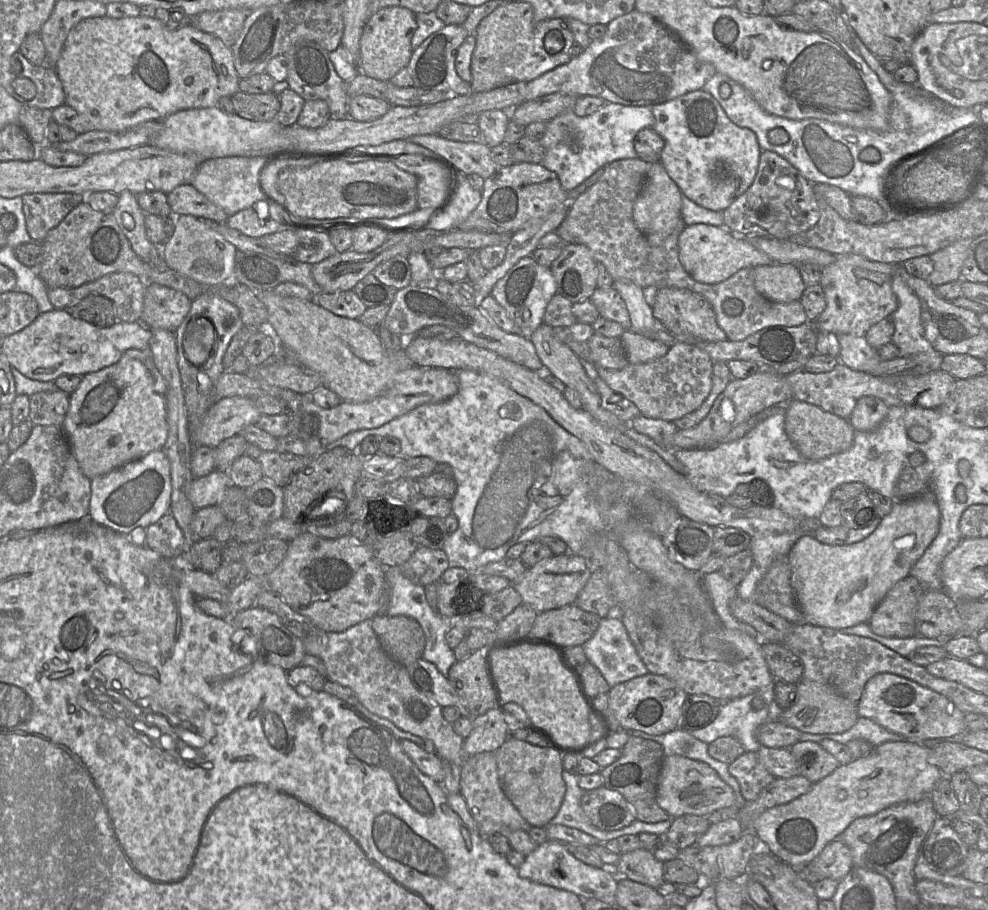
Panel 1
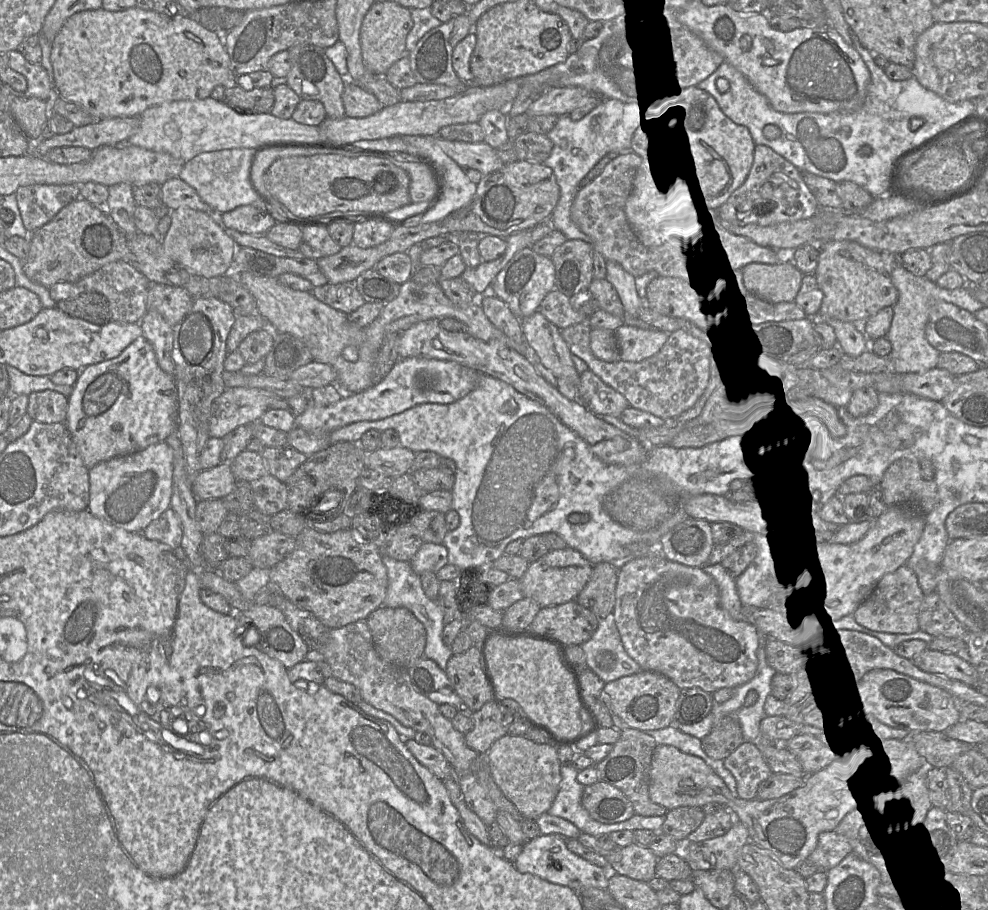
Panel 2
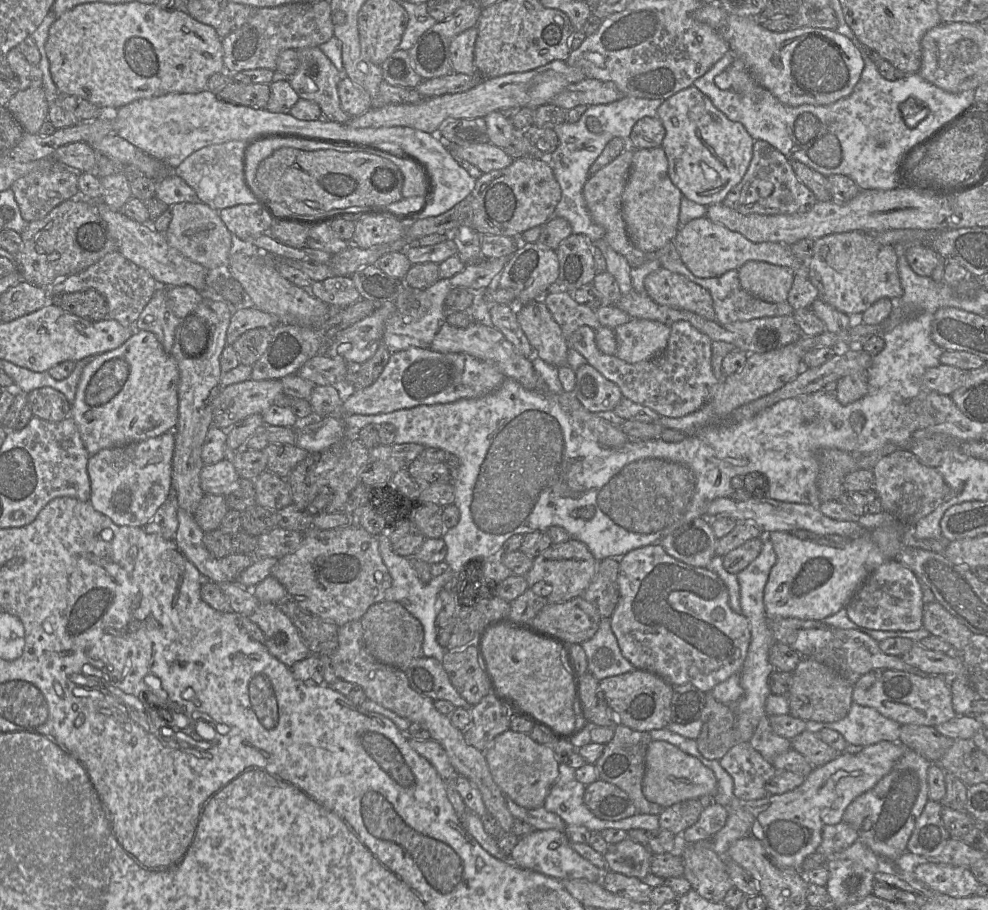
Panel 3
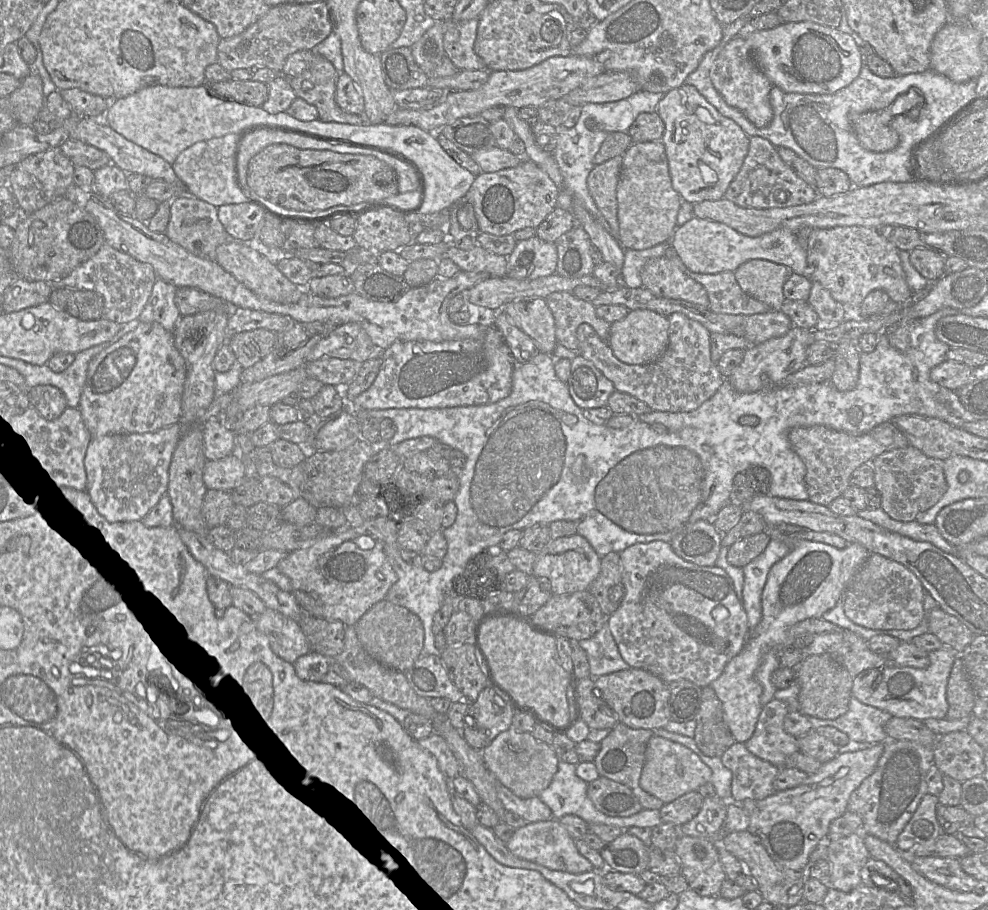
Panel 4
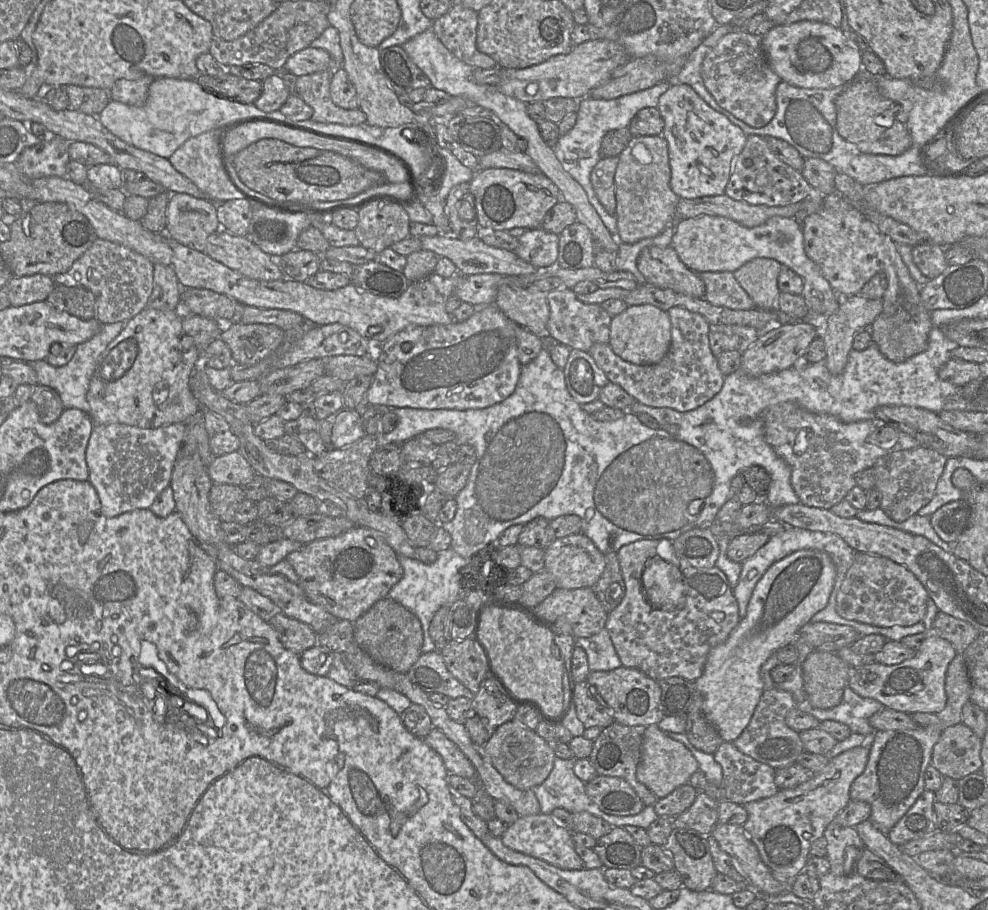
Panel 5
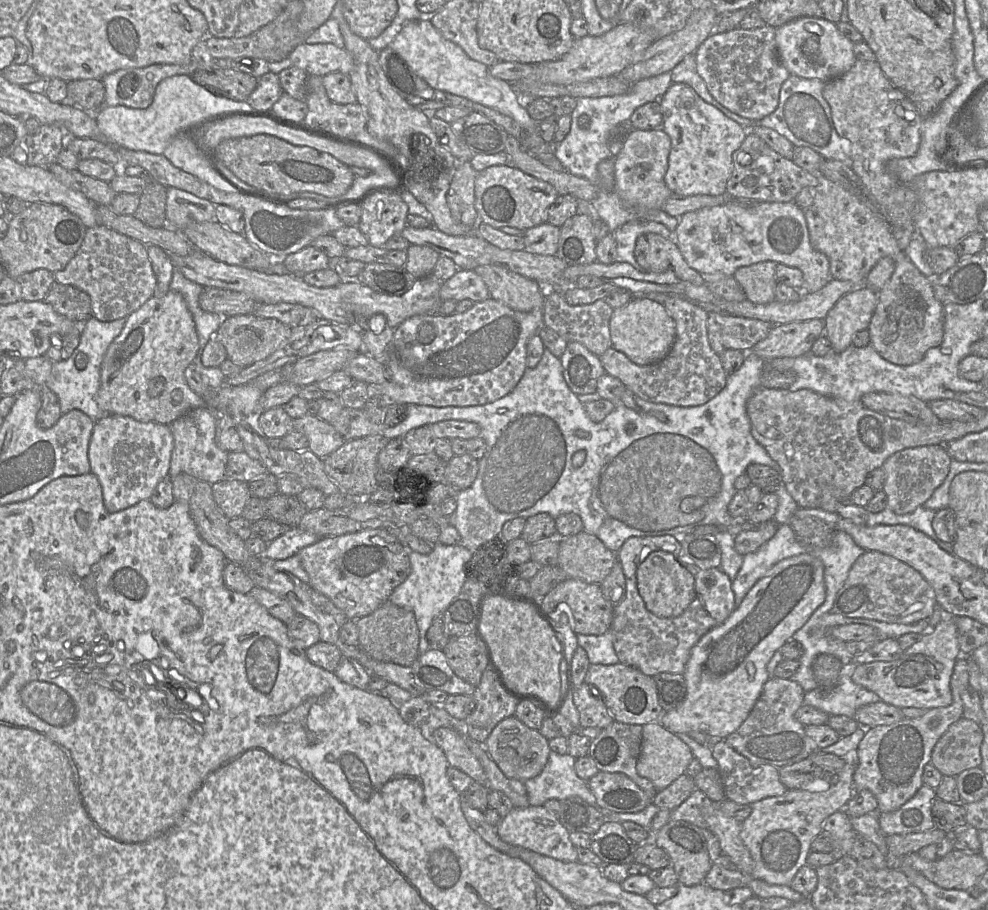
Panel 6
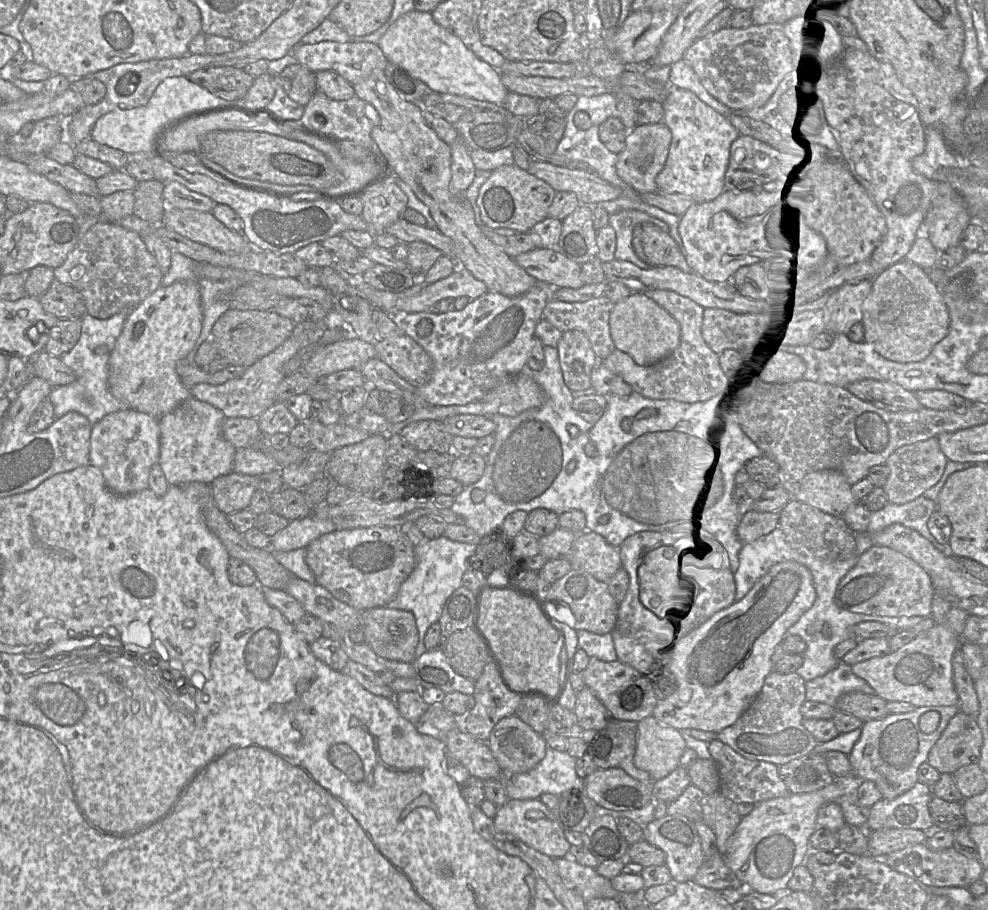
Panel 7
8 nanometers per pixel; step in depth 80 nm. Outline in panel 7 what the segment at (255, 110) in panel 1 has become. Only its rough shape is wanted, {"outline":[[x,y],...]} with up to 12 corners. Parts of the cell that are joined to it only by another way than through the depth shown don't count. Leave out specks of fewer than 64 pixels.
{"outline":[[235,66],[203,67],[189,81],[240,102],[255,78]]}

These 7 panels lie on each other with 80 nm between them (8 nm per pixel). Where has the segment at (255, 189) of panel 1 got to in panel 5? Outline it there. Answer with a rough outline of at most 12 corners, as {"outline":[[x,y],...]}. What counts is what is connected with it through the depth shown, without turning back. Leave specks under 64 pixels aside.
{"outline":[[232,130],[185,141],[169,158],[215,204],[246,198],[223,149]]}

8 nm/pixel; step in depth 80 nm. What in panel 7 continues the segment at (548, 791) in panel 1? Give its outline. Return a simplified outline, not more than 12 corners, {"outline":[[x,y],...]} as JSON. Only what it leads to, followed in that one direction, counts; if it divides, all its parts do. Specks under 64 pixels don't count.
{"outline":[[514,714],[486,744],[503,776],[544,758],[543,735]]}

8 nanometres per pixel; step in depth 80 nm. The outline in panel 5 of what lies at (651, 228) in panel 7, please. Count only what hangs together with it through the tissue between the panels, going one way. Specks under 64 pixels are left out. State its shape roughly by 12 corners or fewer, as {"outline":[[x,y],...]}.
{"outline":[[672,246],[645,247],[645,284],[698,299],[703,281]]}

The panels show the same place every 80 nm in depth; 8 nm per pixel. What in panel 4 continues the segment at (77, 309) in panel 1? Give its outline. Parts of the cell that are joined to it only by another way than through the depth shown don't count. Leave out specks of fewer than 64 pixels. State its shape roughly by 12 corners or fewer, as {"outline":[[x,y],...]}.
{"outline":[[57,288],[48,302],[83,321],[102,319],[95,291]]}

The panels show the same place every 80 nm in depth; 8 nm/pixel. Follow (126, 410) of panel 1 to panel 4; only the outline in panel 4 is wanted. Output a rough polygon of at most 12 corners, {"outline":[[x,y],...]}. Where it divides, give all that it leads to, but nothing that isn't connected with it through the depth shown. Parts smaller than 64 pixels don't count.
{"outline":[[138,322],[90,362],[92,438],[180,423],[174,332]]}

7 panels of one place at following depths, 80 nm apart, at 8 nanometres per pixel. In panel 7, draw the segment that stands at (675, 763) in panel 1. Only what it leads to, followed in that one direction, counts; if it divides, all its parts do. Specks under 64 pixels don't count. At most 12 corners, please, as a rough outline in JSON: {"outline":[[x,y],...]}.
{"outline":[[652,715],[637,725],[635,766],[654,780],[680,766],[681,732]]}

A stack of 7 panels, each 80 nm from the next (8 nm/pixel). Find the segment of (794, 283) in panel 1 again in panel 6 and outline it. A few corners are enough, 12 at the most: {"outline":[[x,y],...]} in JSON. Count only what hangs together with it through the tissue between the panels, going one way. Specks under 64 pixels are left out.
{"outline":[[775,261],[738,268],[733,277],[754,304],[775,300]]}

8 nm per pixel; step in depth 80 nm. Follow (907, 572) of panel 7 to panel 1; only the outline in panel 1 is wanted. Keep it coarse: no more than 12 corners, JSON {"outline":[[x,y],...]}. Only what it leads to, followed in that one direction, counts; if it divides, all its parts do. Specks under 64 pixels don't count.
{"outline":[[910,575],[898,581],[867,624],[884,637],[916,635],[922,593]]}

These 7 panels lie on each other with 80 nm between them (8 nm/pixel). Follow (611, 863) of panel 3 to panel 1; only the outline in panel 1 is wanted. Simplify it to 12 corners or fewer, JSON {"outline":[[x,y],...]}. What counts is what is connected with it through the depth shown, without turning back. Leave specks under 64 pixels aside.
{"outline":[[640,848],[620,854],[612,870],[657,889],[663,864]]}

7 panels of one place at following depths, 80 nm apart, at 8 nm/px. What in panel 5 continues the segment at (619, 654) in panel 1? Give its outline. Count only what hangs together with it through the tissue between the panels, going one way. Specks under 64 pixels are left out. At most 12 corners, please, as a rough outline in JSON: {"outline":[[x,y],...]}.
{"outline":[[606,628],[575,639],[590,671],[622,666]]}

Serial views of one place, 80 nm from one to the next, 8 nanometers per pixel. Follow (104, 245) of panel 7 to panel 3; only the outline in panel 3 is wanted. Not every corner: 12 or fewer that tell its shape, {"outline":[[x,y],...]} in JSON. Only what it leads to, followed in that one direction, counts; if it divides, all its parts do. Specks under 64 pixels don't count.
{"outline":[[113,251],[44,288],[49,297],[94,289],[109,319],[138,320],[158,286]]}

